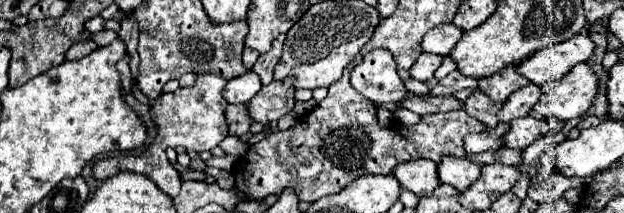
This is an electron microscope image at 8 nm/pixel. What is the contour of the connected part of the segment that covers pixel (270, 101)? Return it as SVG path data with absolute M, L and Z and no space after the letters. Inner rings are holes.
M288 76L284 80L262 86L262 90L254 96L254 100L248 102L248 112L252 120L268 124L288 114L296 104L296 98L294 98L296 86L294 84L296 84L296 78Z

